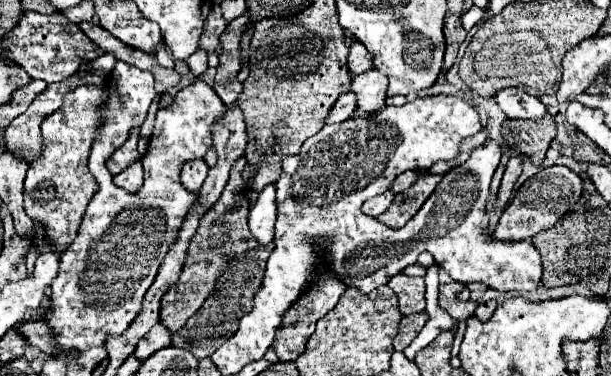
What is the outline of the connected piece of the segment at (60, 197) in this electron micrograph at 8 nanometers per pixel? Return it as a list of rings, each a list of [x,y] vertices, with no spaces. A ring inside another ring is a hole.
[[[82,85],[70,91],[58,111],[42,121],[44,151],[28,167],[24,181],[24,209],[44,227],[48,243],[56,251],[64,251],[76,237],[80,219],[90,203],[96,181],[88,171],[88,153],[96,135],[100,117],[96,113],[96,99],[106,99],[106,85]]]

